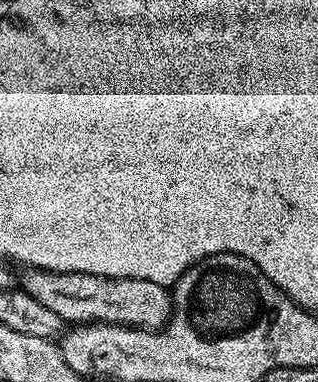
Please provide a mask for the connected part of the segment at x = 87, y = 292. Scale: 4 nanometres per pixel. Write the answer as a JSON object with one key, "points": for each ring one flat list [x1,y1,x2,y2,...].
{"points":[[30,270,25,274,27,276,20,280,21,287,36,298,36,302,48,306,48,310,56,310,63,322,123,324,125,328,161,330,172,315,171,289,144,278,108,278,96,274,41,270]]}

